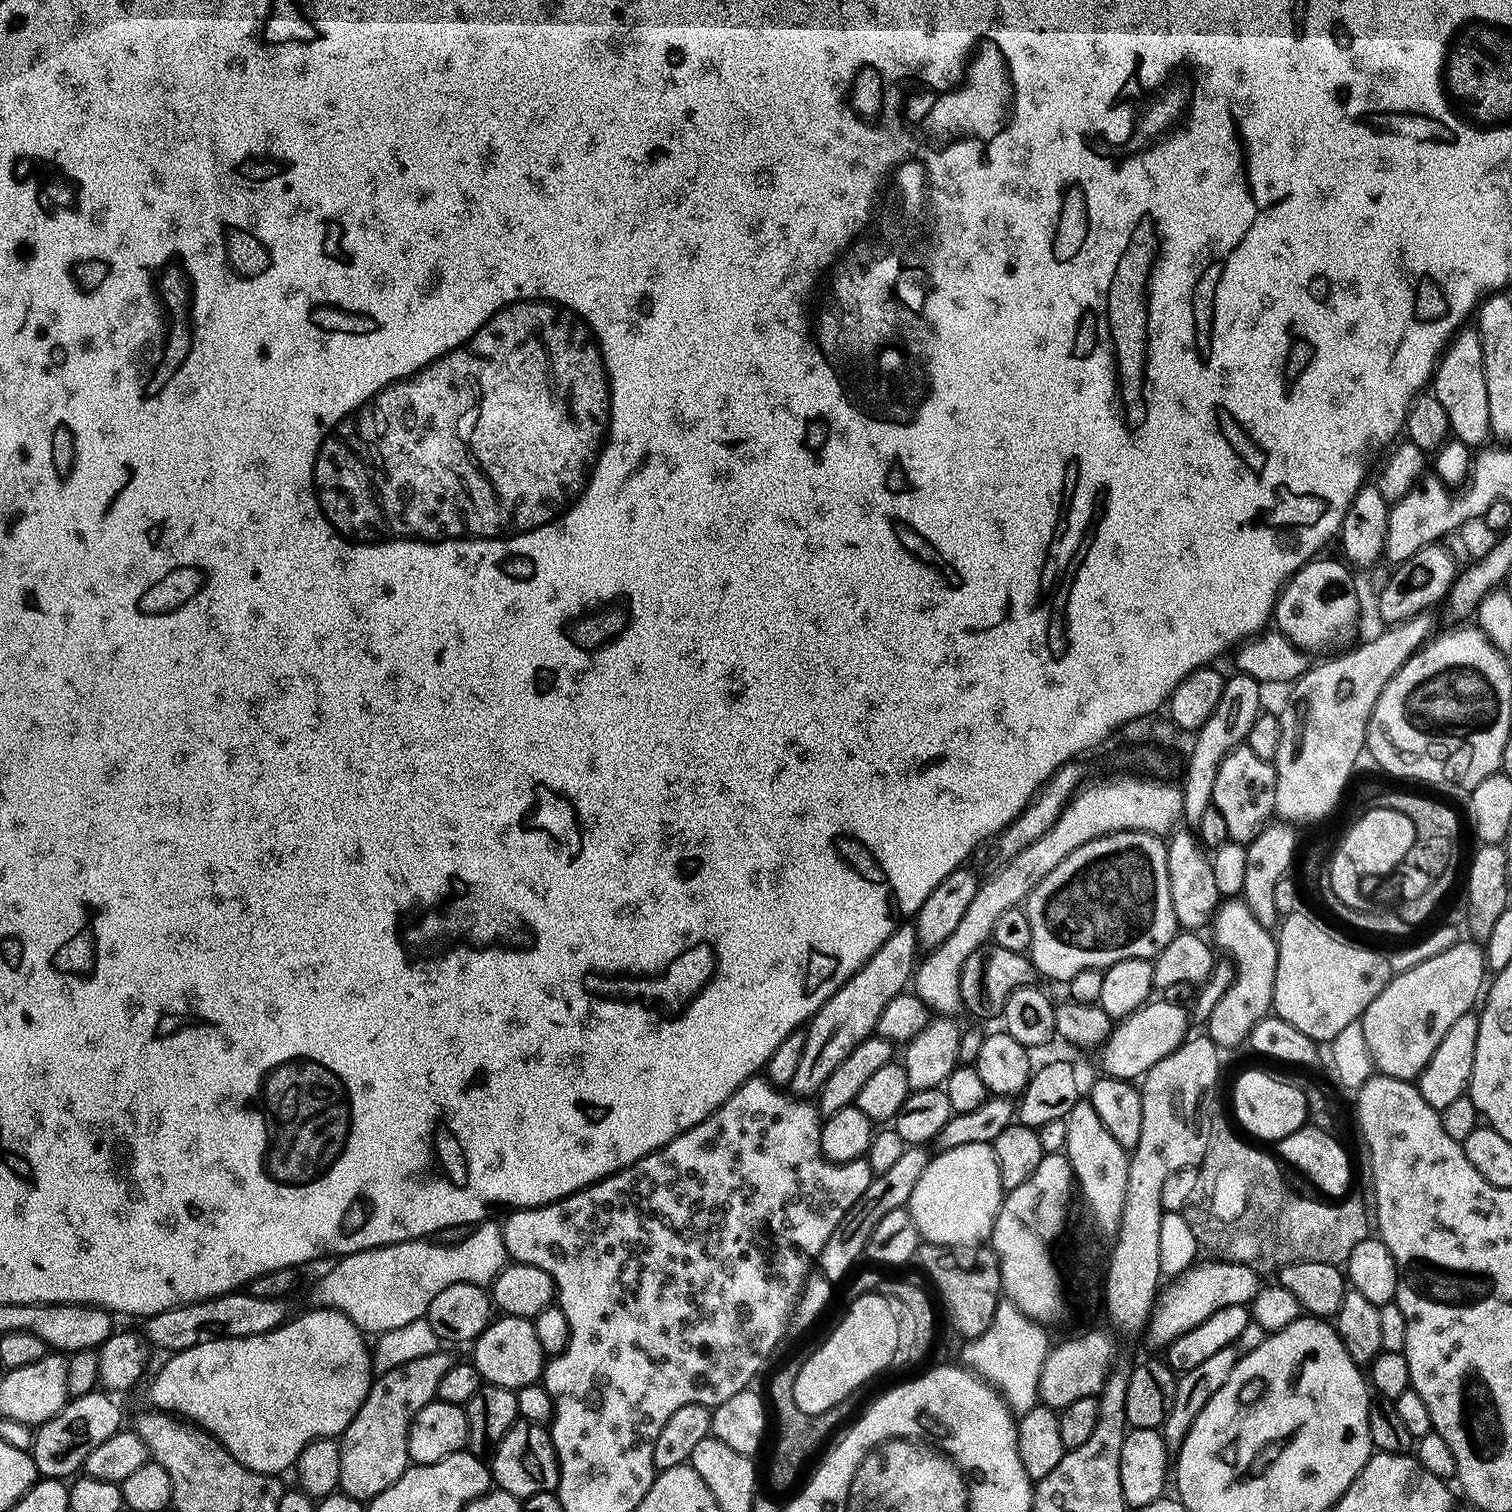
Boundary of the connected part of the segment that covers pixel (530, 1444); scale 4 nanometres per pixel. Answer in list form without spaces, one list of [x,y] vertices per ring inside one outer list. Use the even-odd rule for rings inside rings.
[[[517,1422],[508,1431],[506,1438],[495,1445],[496,1452],[490,1459],[490,1471],[495,1487],[501,1492],[509,1492],[527,1498],[539,1492],[555,1492],[560,1471],[556,1461],[556,1451],[552,1445],[549,1429],[543,1424]]]

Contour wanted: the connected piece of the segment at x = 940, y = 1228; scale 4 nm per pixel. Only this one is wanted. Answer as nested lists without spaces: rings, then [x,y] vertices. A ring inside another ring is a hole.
[[[971,1144],[937,1151],[929,1159],[926,1170],[922,1170],[922,1178],[918,1178],[918,1186],[914,1186],[914,1194],[910,1194],[906,1207],[914,1218],[914,1226],[920,1232],[921,1241],[951,1248],[980,1246],[991,1237],[1005,1195],[998,1178],[998,1162],[994,1158],[992,1145]]]

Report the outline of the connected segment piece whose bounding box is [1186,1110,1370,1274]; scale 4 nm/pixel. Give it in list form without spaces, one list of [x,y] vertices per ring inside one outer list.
[[[1217,1110],[1212,1113],[1212,1137],[1208,1143],[1206,1158],[1198,1165],[1198,1186],[1194,1186],[1192,1200],[1186,1209],[1188,1225],[1197,1245],[1201,1249],[1209,1248],[1213,1257],[1229,1260],[1231,1264],[1241,1264],[1258,1274],[1276,1274],[1287,1264],[1298,1262],[1326,1262],[1337,1266],[1347,1262],[1350,1250],[1354,1250],[1358,1242],[1369,1239],[1369,1205],[1362,1202],[1359,1194],[1345,1195],[1339,1202],[1325,1202],[1323,1199],[1307,1200],[1306,1197],[1291,1192],[1280,1173],[1281,1165],[1277,1157],[1272,1154],[1267,1156],[1262,1149],[1255,1148],[1260,1146],[1247,1139],[1239,1140],[1232,1133],[1233,1125],[1230,1120],[1228,1125],[1222,1112]]]

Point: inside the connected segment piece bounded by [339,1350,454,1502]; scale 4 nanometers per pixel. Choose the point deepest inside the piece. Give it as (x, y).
(374, 1447)

